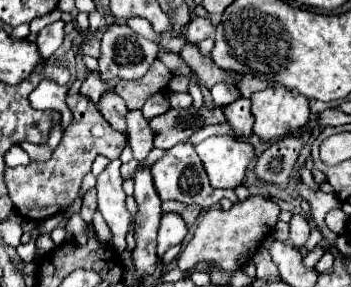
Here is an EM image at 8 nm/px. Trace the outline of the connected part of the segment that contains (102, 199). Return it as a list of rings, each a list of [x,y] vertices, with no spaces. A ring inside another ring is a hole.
[[[120,159],[110,161],[110,165],[98,175],[98,211],[106,219],[112,231],[112,245],[118,253],[126,249],[126,233],[130,231],[130,223],[134,217],[126,209],[126,193],[122,191],[120,177]]]

